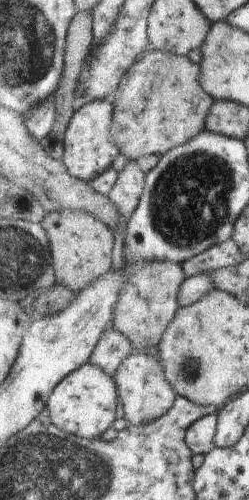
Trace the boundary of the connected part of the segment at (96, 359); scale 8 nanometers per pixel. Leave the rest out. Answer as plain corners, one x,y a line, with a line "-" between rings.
111,324
106,329
102,339
99,340
90,363
98,365
101,369
106,370
111,377
115,378
118,375
119,368
135,351
137,349
135,349
131,338
127,337
127,334
121,333
114,324

